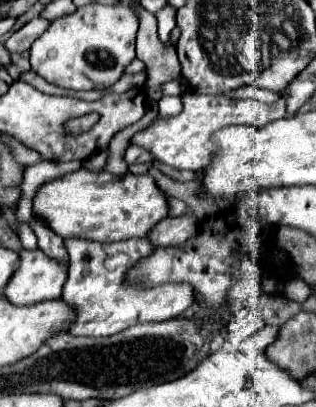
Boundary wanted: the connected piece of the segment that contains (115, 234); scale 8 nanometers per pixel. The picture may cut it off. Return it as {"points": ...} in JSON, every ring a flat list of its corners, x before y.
{"points":[[81,167,63,179,43,185,33,199,33,213,41,213,57,235,89,237,91,241,125,241,147,237,151,229,169,217,169,205,157,183,149,175,125,173,117,177,109,171,89,171]]}

